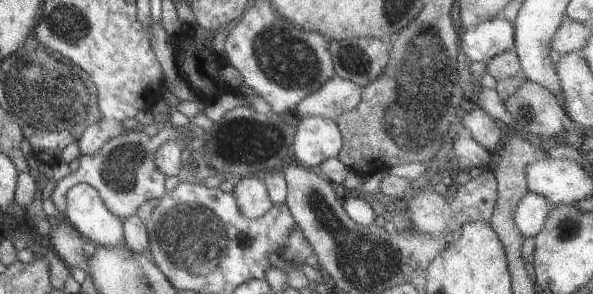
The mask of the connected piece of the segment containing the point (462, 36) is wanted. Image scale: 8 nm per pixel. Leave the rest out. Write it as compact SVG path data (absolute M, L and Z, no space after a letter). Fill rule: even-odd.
M494 17L460 31L457 41L467 64L486 63L499 52L513 48L513 23L502 17Z

